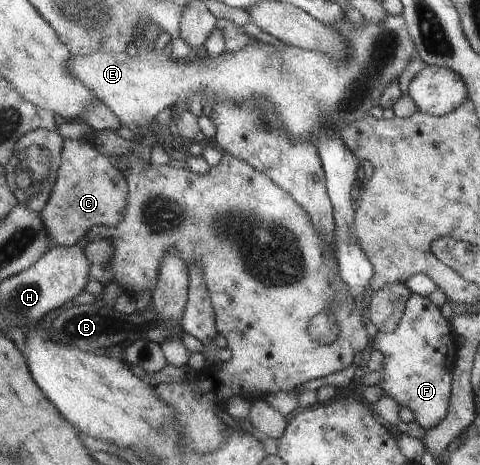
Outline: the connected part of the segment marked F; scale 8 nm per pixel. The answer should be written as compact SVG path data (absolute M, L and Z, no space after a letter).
M412 293L399 327L394 333L380 331L376 342L373 342L373 348L380 350L386 358L384 370L381 372L383 379L379 382L380 386L388 396L392 396L396 402L409 408L415 416L415 423L425 430L438 426L448 416L453 393L453 374L457 367L456 360L460 348L458 338L452 324L444 318L441 307L438 308L425 296Z

